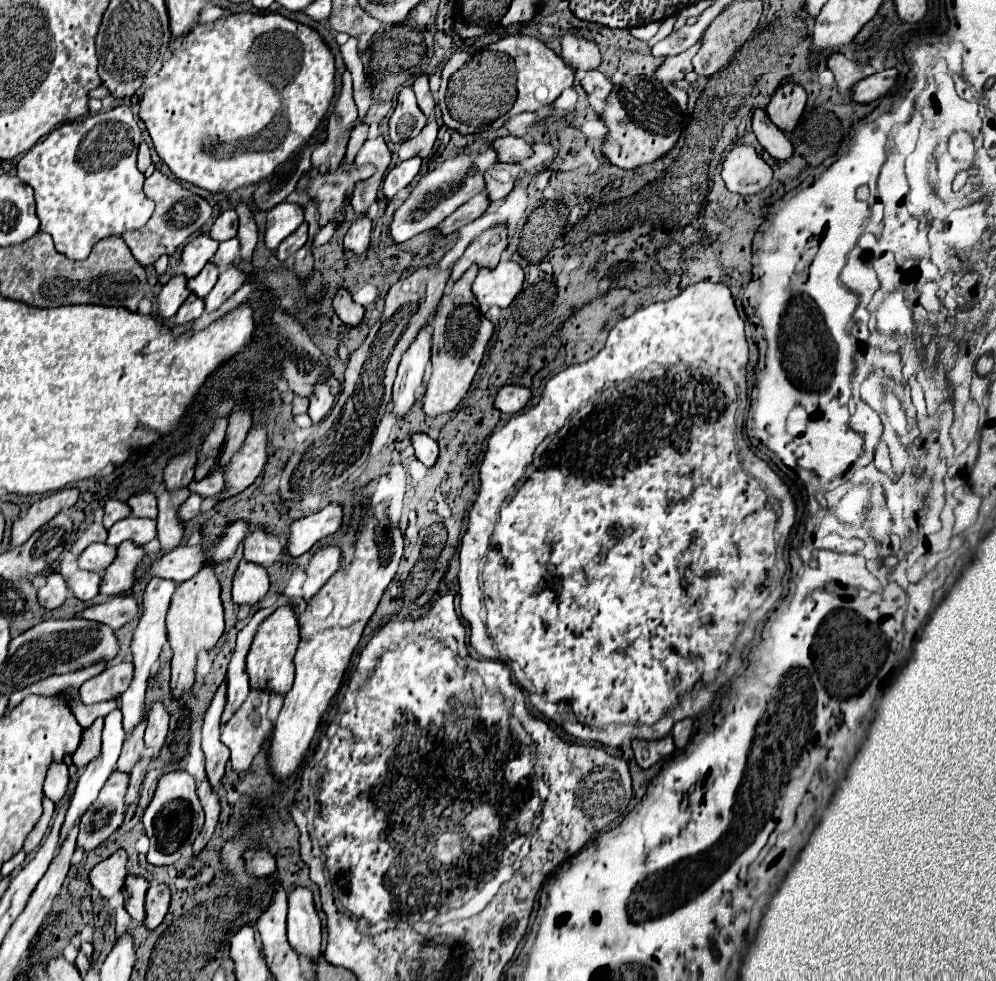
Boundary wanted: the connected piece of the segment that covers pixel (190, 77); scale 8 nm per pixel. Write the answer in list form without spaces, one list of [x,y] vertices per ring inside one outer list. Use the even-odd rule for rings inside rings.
[[[253,12],[227,14],[227,16],[221,16],[213,24],[195,26],[187,36],[181,38],[181,44],[177,44],[171,58],[159,70],[159,82],[145,90],[139,116],[147,124],[147,130],[149,130],[149,136],[153,140],[157,154],[161,156],[161,160],[171,168],[171,172],[179,180],[191,182],[199,188],[209,190],[209,192],[233,192],[233,190],[245,188],[249,184],[257,184],[265,176],[271,176],[281,164],[285,164],[285,160],[289,160],[289,156],[293,156],[293,152],[301,150],[315,136],[317,128],[321,126],[321,122],[329,114],[329,108],[335,100],[335,74],[337,74],[335,56],[333,56],[331,48],[327,46],[327,42],[323,40],[323,36],[315,28],[301,24],[301,22],[295,22],[295,20],[289,20],[289,18],[285,18],[277,12],[269,12],[269,14],[253,14]],[[223,58],[229,58],[229,60],[233,58],[233,110],[231,110],[231,94],[229,94],[231,92],[231,80],[229,80],[229,86],[227,86],[225,76],[221,74],[223,72]]]

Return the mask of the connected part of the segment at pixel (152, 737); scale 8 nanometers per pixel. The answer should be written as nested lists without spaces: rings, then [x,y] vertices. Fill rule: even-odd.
[[[155,704],[147,714],[147,730],[145,730],[145,746],[153,750],[153,756],[159,756],[165,746],[169,734],[169,714],[163,704]]]

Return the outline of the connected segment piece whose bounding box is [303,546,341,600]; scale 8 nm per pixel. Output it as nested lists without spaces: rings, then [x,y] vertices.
[[[329,546],[319,550],[309,566],[307,566],[307,580],[303,584],[303,598],[311,600],[311,596],[315,596],[323,584],[341,568],[341,550],[337,546]]]

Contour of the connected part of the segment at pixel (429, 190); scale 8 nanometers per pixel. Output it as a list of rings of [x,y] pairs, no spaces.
[[[487,150],[477,156],[457,156],[441,166],[437,166],[433,172],[423,176],[417,184],[417,188],[409,194],[409,198],[403,202],[403,206],[395,212],[395,218],[391,222],[391,238],[395,244],[401,244],[415,234],[421,234],[429,228],[437,228],[441,220],[445,220],[451,212],[455,212],[457,206],[465,204],[473,196],[485,192],[485,170],[497,166],[499,154],[495,150]]]

